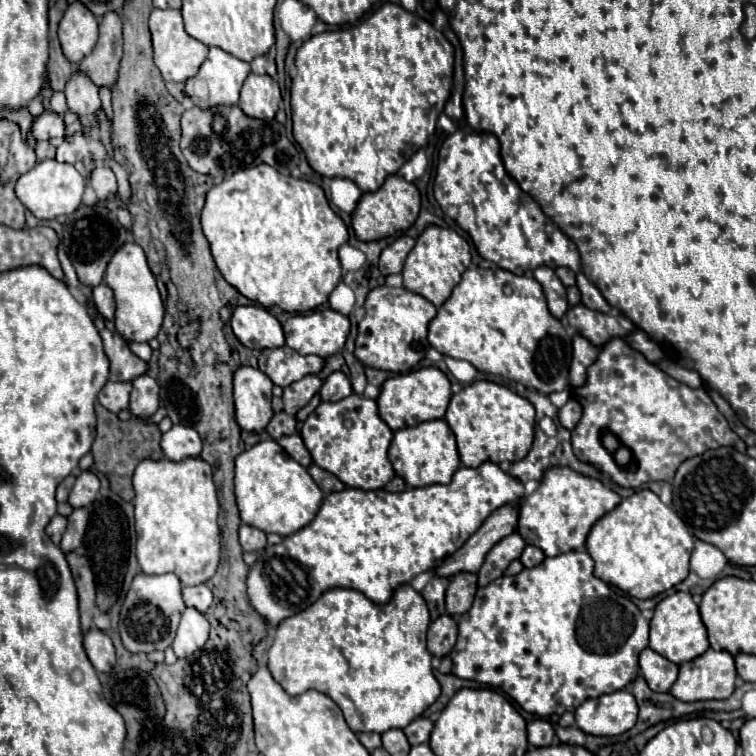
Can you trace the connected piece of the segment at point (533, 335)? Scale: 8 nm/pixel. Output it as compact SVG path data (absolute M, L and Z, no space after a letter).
M468 268L460 284L452 290L452 296L438 308L438 316L430 322L428 342L444 356L466 360L480 372L500 374L542 394L560 392L568 386L572 336L564 330L562 322L550 314L542 286L532 276L516 276L502 268Z

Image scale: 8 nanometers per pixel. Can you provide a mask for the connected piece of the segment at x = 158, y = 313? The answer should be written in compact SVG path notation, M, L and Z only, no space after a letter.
M124 242L108 262L108 268L104 272L106 284L114 290L116 298L116 330L126 340L134 342L148 342L150 338L156 338L162 318L164 318L164 302L160 298L156 278L152 270L148 268L144 250L136 242Z

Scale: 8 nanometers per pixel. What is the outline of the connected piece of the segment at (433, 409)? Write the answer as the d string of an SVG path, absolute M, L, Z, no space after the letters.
M430 366L430 368L418 368L418 370L412 370L408 374L388 378L380 390L376 404L378 404L380 418L392 430L400 430L406 426L416 426L420 422L444 418L444 412L448 408L450 398L452 398L450 380L446 378L446 374L440 368Z

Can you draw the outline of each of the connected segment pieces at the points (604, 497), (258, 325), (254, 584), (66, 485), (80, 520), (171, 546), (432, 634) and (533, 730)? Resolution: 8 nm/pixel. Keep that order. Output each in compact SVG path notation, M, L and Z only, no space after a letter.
M550 468L546 470L538 490L524 498L516 532L524 538L526 544L538 546L546 556L580 550L584 548L592 524L616 508L616 504L620 504L620 496L606 488L600 480L582 476L570 468Z
M240 306L232 312L232 332L252 350L284 346L280 322L262 306Z
M484 462L482 466L478 468L466 468L466 466L460 466L452 478L450 484L432 484L432 486L422 486L422 488L412 488L412 490L404 490L400 494L394 494L394 492L386 492L382 490L380 492L366 492L366 490L356 490L356 488L346 488L342 492L332 492L324 498L318 514L314 516L314 520L310 524L306 524L302 530L286 536L280 544L274 544L274 546L266 546L264 550L258 552L258 560L256 564L250 566L248 570L248 578L246 578L246 592L248 592L248 600L252 604L252 608L264 618L264 622L268 624L268 628L276 628L282 620L286 620L288 616L294 616L296 612L302 612L304 608L312 606L324 592L332 590L332 588L352 588L352 590L358 590L362 592L364 596L368 596L368 600L372 600L374 604L386 604L390 598L392 598L392 592L400 586L400 584L408 584L414 576L430 570L430 568L438 568L442 562L444 562L444 556L448 558L452 552L456 552L478 528L480 524L484 524L484 520L494 512L498 510L500 506L504 504L510 504L510 502L516 502L524 496L524 486L522 482L518 482L516 478L512 478L510 474L502 472L498 464L494 462Z
M70 474L70 476L66 476L66 478L60 482L58 492L56 492L56 500L58 500L58 502L66 502L66 500L68 500L68 494L70 494L70 490L72 490L74 480L76 480L76 478Z
M74 508L74 512L68 516L68 530L60 542L60 548L64 552L72 552L80 546L88 526L88 516L90 516L88 508Z
M184 458L172 462L162 460L142 460L134 472L134 508L136 508L136 554L142 572L146 574L166 574L174 572L184 586L196 586L214 576L220 558L220 528L218 528L218 498L212 482L212 468L202 458Z
M444 614L438 620L434 620L428 628L428 650L430 650L430 654L438 656L438 658L450 654L450 650L456 644L456 634L458 634L458 628L456 628L456 622L452 616Z
M536 718L528 724L528 744L532 746L550 746L554 738L554 728L548 720Z

